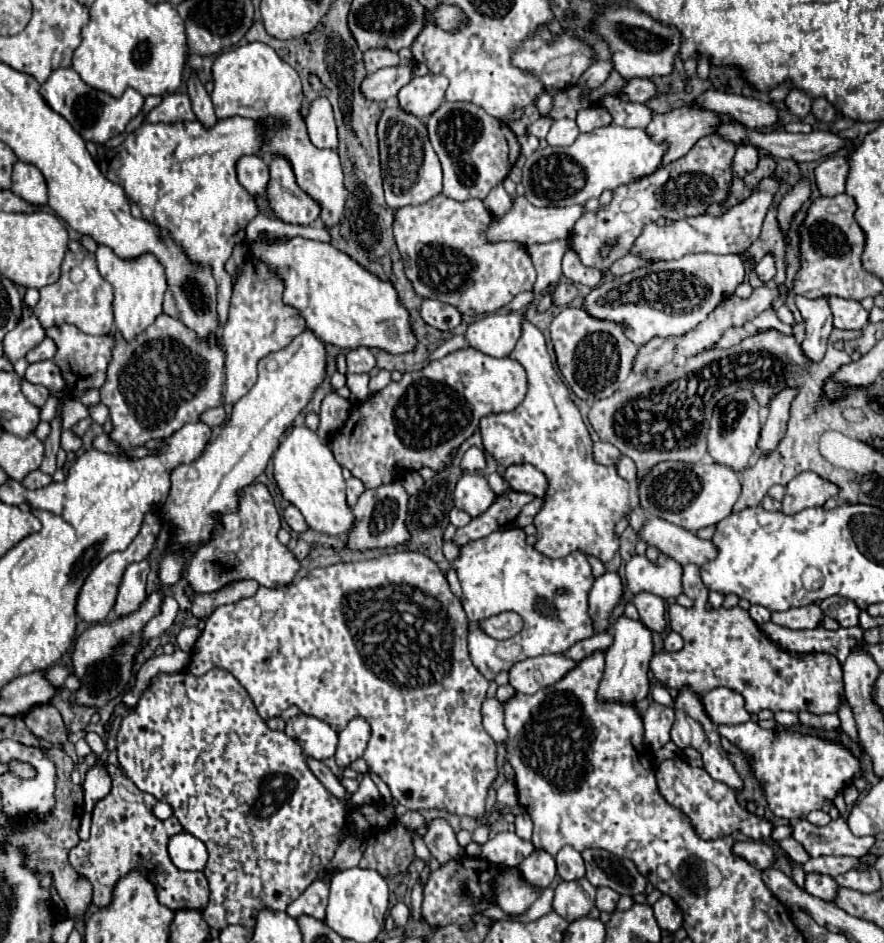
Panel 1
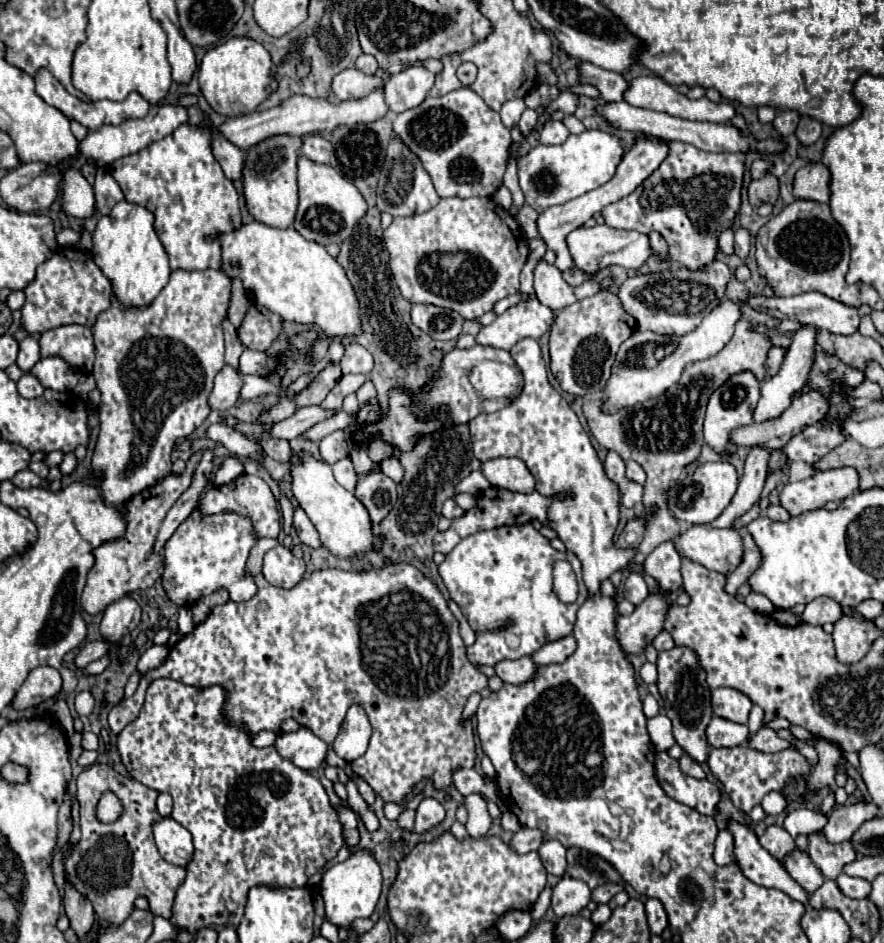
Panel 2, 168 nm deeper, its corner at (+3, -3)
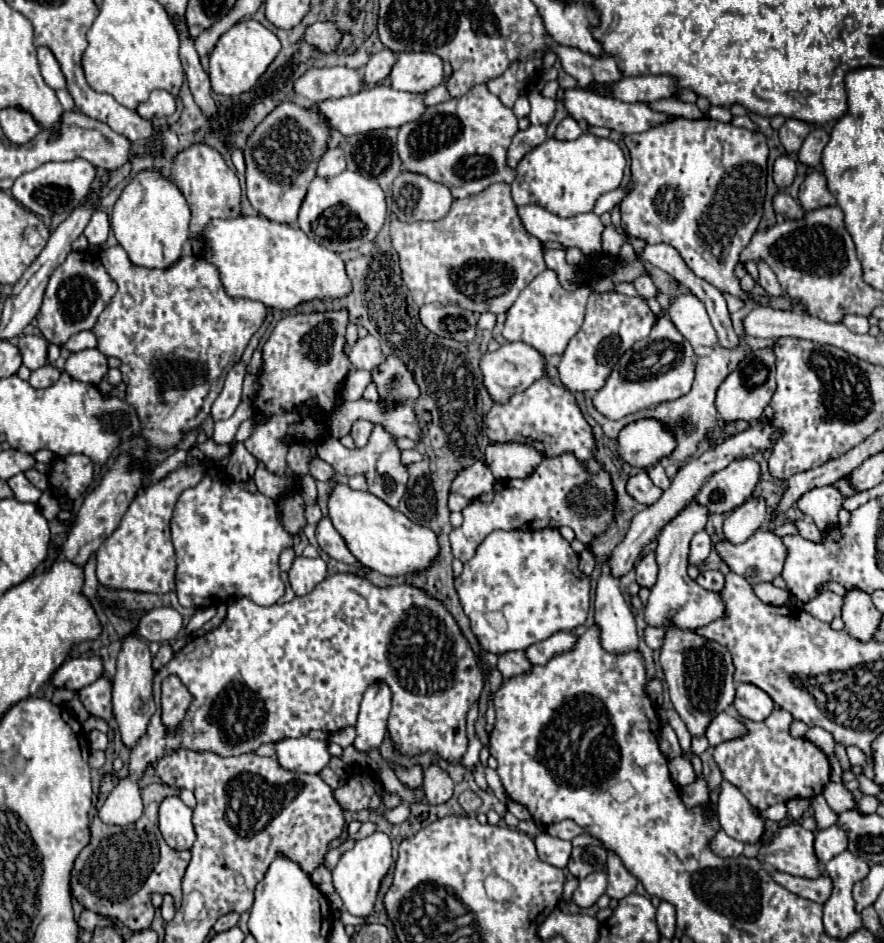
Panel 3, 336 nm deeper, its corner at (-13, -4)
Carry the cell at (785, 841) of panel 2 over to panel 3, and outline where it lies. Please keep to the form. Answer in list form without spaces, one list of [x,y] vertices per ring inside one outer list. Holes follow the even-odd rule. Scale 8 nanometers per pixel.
[[[792,798],[786,802],[788,806],[788,820],[790,822],[798,822],[812,806],[812,800],[806,800],[806,798]]]

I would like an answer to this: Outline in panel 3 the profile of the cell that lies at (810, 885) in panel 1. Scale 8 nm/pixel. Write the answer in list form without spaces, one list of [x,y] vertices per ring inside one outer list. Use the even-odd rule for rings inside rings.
[[[796,822],[780,828],[770,842],[762,844],[758,850],[758,860],[792,876],[822,876],[822,866],[814,852],[814,834]]]

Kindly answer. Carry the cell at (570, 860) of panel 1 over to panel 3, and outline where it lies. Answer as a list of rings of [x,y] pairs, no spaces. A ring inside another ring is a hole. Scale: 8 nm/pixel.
[[[540,834],[534,838],[536,850],[540,854],[540,860],[556,866],[556,868],[566,868],[570,854],[572,854],[572,844],[568,840],[560,840],[548,834]]]

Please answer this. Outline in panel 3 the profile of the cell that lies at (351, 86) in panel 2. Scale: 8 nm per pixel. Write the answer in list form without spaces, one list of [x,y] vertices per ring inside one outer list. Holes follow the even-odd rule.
[[[314,68],[308,70],[296,84],[296,96],[310,102],[328,98],[342,98],[356,94],[364,88],[364,76],[352,68]]]

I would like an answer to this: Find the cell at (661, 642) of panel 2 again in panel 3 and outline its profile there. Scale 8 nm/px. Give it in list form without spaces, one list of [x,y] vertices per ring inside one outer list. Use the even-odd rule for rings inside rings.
[[[646,628],[646,632],[644,632],[644,636],[646,636],[646,642],[648,642],[648,646],[652,648],[652,650],[660,650],[662,648],[662,644],[664,644],[664,634],[666,634],[666,630],[664,628]]]

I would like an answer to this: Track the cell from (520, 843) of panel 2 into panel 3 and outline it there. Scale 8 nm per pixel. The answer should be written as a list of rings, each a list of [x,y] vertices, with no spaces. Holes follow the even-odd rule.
[[[562,820],[558,824],[550,824],[546,828],[546,834],[550,836],[556,836],[556,838],[562,838],[562,840],[572,840],[576,838],[578,834],[582,834],[582,828],[578,824],[574,824],[572,820]]]

